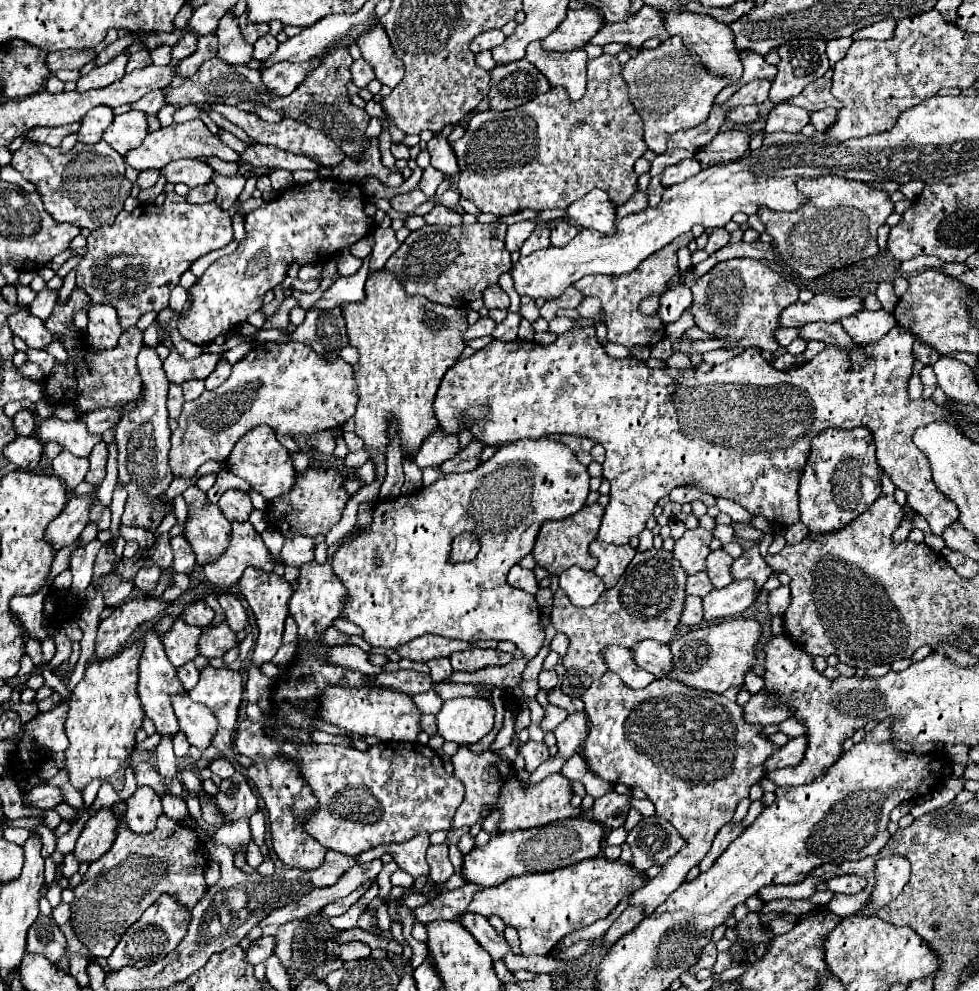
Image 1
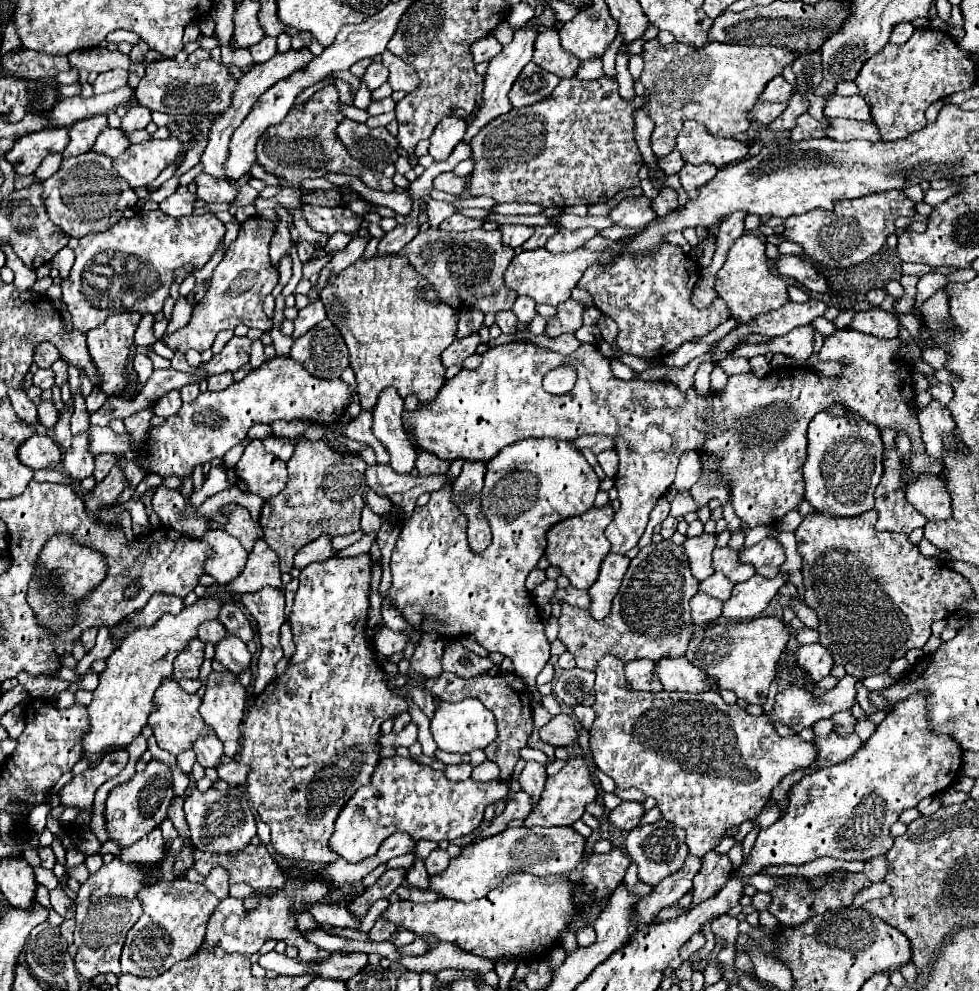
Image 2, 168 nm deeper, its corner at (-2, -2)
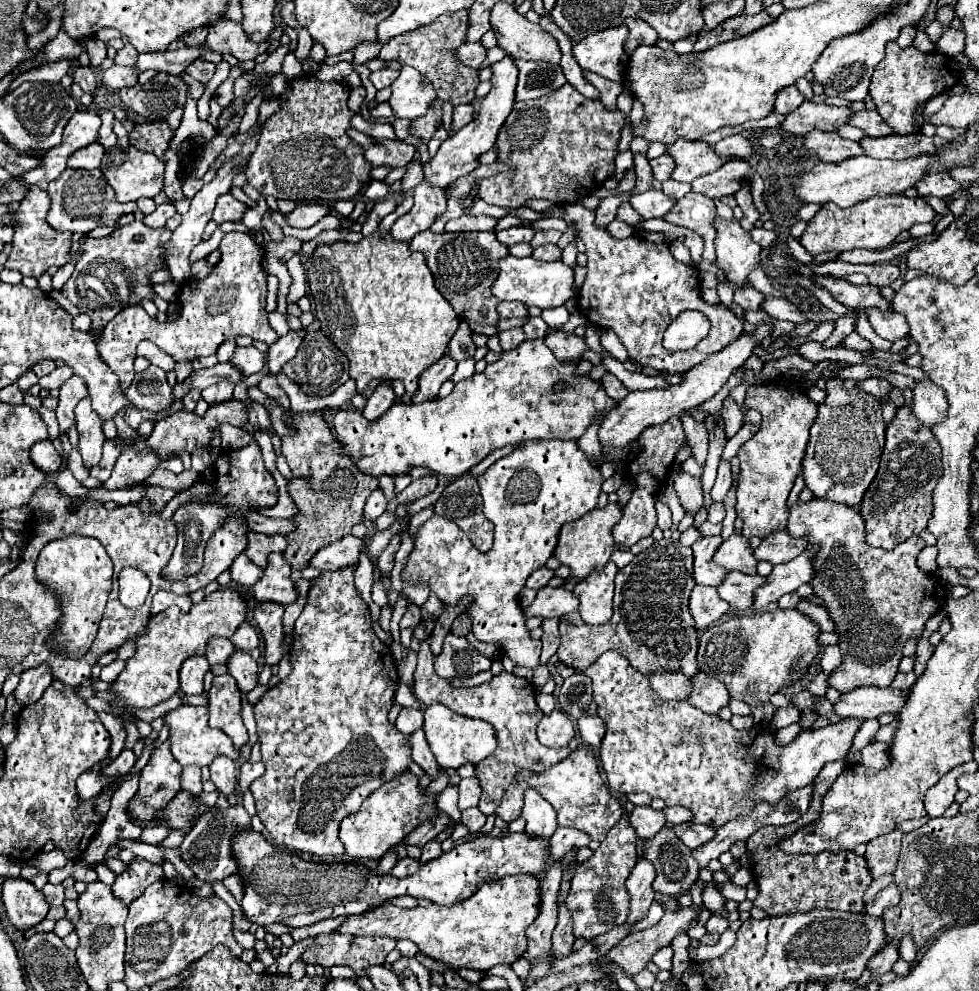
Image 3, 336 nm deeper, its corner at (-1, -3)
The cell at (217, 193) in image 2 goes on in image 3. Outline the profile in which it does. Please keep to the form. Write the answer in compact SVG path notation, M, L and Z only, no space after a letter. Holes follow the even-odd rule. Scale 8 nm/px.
M228 192L228 194L222 194L222 196L218 198L212 220L214 220L216 224L228 222L228 220L242 220L244 212L246 212L246 204L244 204L244 202L238 202L238 200Z

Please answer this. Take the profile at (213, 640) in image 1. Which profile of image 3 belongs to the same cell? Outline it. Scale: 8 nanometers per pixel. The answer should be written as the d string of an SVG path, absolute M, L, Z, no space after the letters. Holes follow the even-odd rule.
M234 650L228 660L228 674L236 680L242 692L250 692L258 684L258 664L250 658L248 652Z

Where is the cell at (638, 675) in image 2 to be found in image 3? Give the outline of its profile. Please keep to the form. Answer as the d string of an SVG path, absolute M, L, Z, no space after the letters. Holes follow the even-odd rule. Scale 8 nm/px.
M650 672L646 678L652 692L662 700L682 700L688 696L688 678L680 672Z

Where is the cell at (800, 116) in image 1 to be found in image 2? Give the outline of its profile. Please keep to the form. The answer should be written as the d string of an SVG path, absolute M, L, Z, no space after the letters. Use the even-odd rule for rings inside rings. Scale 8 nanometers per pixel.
M803 113L797 119L797 127L791 131L791 139L793 141L801 141L801 139L821 139L821 137L827 137L827 135L823 135L825 129L827 129L827 119L817 121L809 113Z

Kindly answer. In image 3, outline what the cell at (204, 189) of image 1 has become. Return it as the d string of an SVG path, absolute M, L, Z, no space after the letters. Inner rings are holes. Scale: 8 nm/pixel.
M164 202L164 204L160 204L150 216L144 218L144 224L150 226L150 228L160 228L160 226L164 226L174 214L176 214L176 206L174 206L172 202Z

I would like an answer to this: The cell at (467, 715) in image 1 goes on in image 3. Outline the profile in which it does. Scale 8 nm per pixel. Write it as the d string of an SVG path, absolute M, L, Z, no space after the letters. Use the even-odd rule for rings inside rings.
M430 704L424 710L424 732L436 762L444 768L460 768L464 762L478 764L496 750L496 734L486 720L456 714L444 704Z

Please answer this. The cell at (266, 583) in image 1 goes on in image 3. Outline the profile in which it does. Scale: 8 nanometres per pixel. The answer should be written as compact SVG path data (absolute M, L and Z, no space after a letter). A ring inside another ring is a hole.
M256 602L254 606L254 620L264 636L264 660L268 666L274 666L284 656L282 648L282 614L284 606L276 602Z

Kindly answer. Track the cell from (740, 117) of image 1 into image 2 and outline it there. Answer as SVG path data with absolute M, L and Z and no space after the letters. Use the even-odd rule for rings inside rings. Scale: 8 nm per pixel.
M763 101L763 103L757 103L753 107L753 111L749 113L749 117L753 121L769 125L769 123L773 123L783 113L783 109L787 109L787 103L767 103L767 101Z

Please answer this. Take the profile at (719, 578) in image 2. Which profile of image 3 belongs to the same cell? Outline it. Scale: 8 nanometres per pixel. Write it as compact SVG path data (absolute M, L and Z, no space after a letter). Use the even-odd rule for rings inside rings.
M728 572L716 590L718 590L718 596L722 600L726 600L732 608L746 610L752 606L754 588L758 588L758 584L762 584L762 582L764 582L764 578L758 574L748 576L742 572Z

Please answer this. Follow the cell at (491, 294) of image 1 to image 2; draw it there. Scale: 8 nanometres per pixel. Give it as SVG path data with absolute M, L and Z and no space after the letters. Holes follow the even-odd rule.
M511 311L497 313L497 325L499 325L501 333L505 333L505 335L517 331L517 319L515 319L515 315Z

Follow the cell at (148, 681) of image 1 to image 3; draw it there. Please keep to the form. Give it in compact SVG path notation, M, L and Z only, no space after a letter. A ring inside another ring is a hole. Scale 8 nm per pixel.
M178 706L170 712L166 712L164 716L164 724L170 730L170 752L172 756L182 764L198 764L198 766L208 766L210 760L214 760L214 756L224 754L224 756L232 756L232 760L238 760L240 752L232 746L232 740L222 734L220 730L212 730L208 726L208 708L206 706Z

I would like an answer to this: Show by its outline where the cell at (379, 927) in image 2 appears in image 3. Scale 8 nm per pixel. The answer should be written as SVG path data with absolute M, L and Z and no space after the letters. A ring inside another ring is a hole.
M340 932L320 934L316 942L300 956L308 964L320 964L330 968L334 964L344 964L354 970L382 964L386 954L394 950L396 942L392 938L360 938Z

